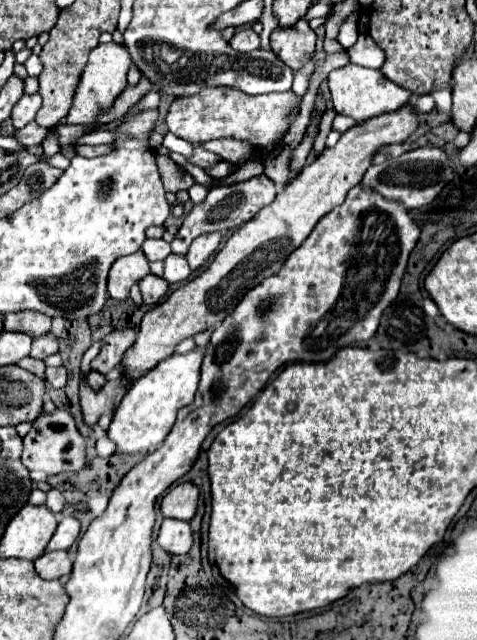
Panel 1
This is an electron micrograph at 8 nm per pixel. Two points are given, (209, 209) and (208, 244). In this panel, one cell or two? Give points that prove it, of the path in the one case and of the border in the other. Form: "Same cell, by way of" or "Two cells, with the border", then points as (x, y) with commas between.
Two cells, with the border (185, 255), (188, 253), (188, 250), (190, 249), (192, 242), (196, 238), (199, 238), (204, 234), (209, 234), (210, 232), (220, 231), (223, 234)

